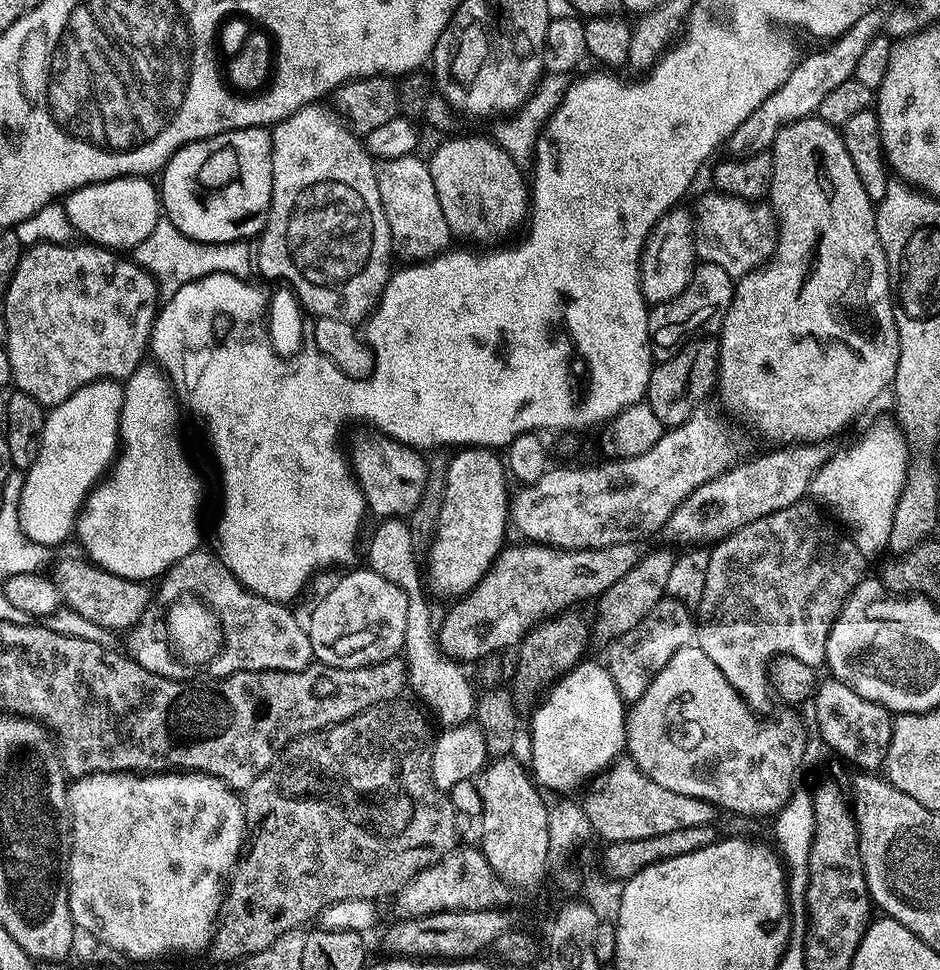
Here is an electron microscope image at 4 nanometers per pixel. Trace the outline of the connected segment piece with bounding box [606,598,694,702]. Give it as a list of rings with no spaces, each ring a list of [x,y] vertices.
[[[671,598],[659,600],[654,610],[650,610],[650,614],[646,614],[646,618],[642,618],[642,622],[634,626],[634,630],[626,630],[626,634],[611,641],[609,648],[612,649],[608,652],[606,667],[614,678],[618,694],[625,702],[642,698],[642,694],[662,670],[662,666],[666,666],[666,662],[670,662],[670,658],[678,654],[678,650],[689,647],[693,640],[693,609],[680,600]]]

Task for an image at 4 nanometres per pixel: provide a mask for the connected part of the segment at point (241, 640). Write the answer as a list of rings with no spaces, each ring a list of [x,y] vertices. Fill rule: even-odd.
[[[204,551],[186,554],[164,573],[159,581],[160,593],[155,593],[154,600],[168,606],[185,594],[195,594],[215,610],[223,624],[224,642],[223,651],[210,664],[211,675],[219,678],[236,672],[297,672],[313,663],[312,643],[305,625],[296,621],[288,609],[291,607],[249,592],[215,551]]]

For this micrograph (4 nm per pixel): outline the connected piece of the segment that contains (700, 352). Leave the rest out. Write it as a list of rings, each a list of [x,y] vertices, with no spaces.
[[[700,334],[695,338],[685,339],[669,355],[673,356],[669,360],[662,361],[661,364],[659,361],[650,374],[646,402],[666,426],[685,424],[692,413],[703,405],[700,403],[703,402],[704,395],[711,388],[713,391],[714,385],[717,383],[720,366],[720,341],[715,335],[704,335],[708,334]]]

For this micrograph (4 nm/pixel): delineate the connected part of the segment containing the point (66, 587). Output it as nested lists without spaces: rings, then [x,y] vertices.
[[[87,558],[79,559],[60,560],[56,564],[56,569],[50,572],[50,579],[56,583],[61,601],[98,626],[111,630],[131,629],[132,625],[145,615],[149,609],[148,604],[151,605],[152,590],[149,590],[151,587],[143,581],[124,579],[118,574],[110,574],[105,568],[99,568]]]

